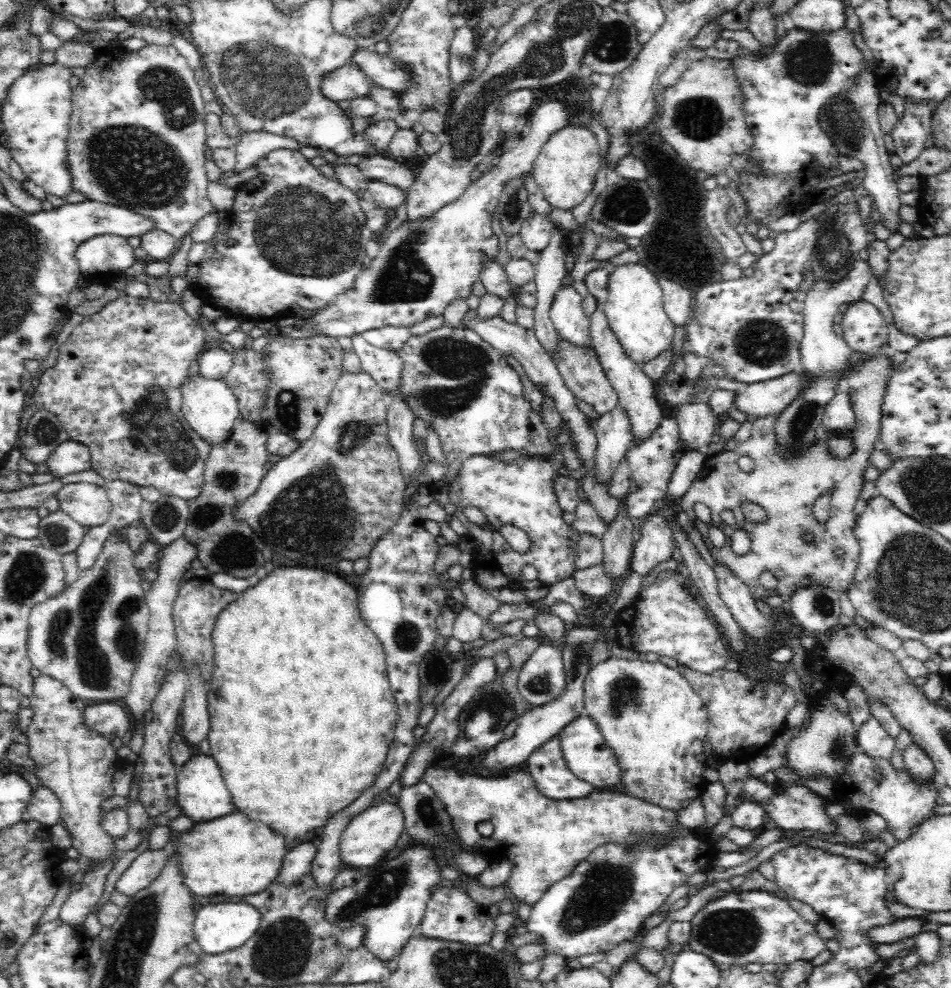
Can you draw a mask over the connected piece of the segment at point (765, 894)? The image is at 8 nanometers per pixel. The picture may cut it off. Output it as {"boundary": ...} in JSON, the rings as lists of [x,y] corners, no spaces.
{"boundary":[[[732,890],[718,900],[709,901],[694,915],[688,948],[710,957],[716,967],[724,972],[730,968],[744,968],[752,963],[774,963],[783,968],[796,960],[810,962],[813,958],[818,958],[821,952],[827,951],[824,943],[815,925],[805,921],[804,917],[792,909],[786,897],[766,890]]]}

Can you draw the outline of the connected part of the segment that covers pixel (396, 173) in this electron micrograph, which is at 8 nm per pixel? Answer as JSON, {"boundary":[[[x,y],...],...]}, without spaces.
{"boundary":[[[363,156],[357,167],[370,181],[382,181],[397,186],[406,193],[416,178],[406,165],[398,163],[390,156]]]}

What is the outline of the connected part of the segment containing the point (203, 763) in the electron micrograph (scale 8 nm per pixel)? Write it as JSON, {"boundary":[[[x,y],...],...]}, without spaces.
{"boundary":[[[195,753],[188,762],[185,762],[177,773],[177,805],[182,815],[190,818],[193,823],[208,822],[210,820],[234,813],[234,804],[220,768],[216,766],[211,755]]]}

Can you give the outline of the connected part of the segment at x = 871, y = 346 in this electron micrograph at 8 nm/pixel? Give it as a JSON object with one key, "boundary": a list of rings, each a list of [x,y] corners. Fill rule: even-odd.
{"boundary":[[[862,298],[849,303],[841,324],[843,341],[856,354],[876,355],[889,336],[888,323],[880,311]]]}

